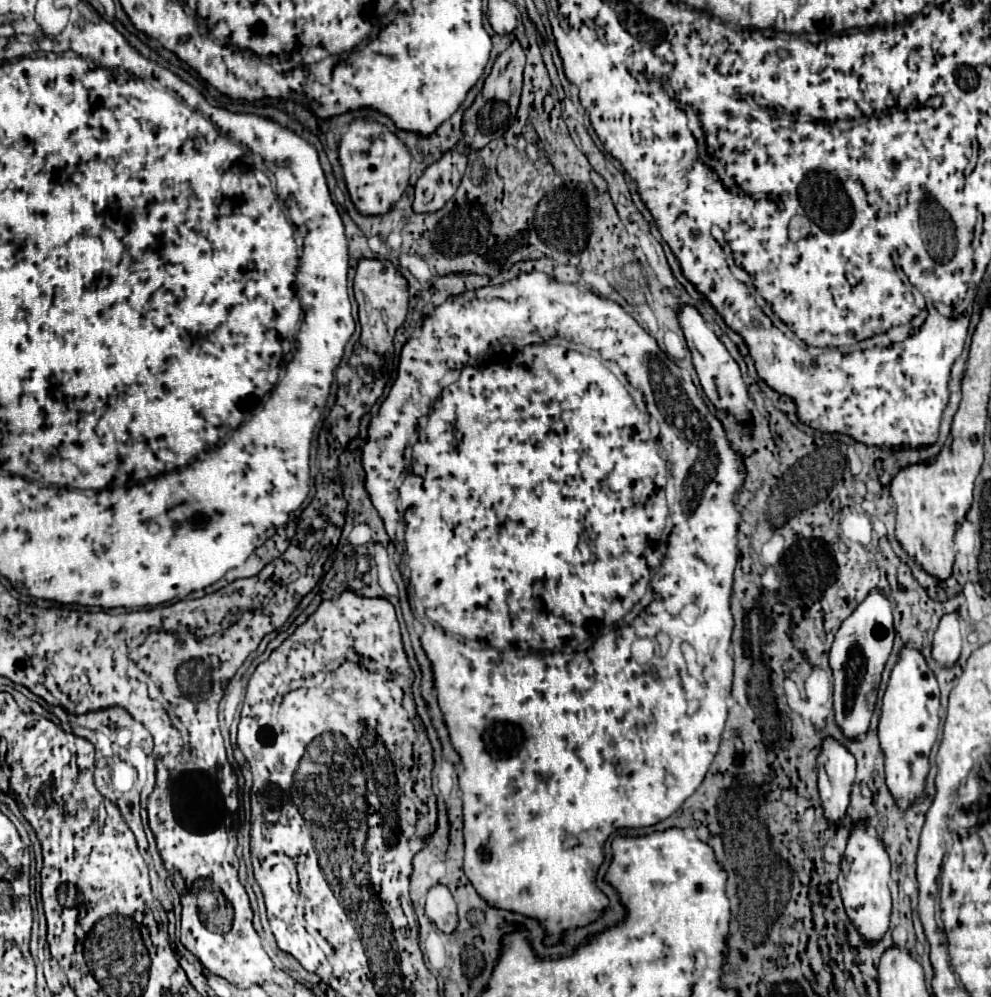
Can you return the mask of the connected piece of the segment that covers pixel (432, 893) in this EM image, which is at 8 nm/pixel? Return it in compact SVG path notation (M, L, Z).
M436 885L428 891L428 895L426 895L426 915L430 917L430 921L442 933L452 933L456 929L456 925L458 925L456 903L454 903L448 887Z

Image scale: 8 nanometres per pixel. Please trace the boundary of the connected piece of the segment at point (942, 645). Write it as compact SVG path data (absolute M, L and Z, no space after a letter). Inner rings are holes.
M956 613L944 615L932 641L932 659L942 667L954 667L962 647L962 623Z

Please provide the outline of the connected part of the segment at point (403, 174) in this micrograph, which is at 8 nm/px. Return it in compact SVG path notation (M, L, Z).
M356 119L340 139L340 165L350 199L360 215L384 215L402 197L410 179L410 157L404 143L378 123Z

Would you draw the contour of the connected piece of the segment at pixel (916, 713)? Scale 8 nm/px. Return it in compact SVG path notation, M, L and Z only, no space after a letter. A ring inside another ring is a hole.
M904 647L900 653L900 661L892 669L882 715L878 725L878 739L884 751L884 767L886 767L886 785L894 797L898 807L910 807L916 799L924 795L926 777L930 769L930 749L936 743L938 733L938 707L940 707L940 689L934 673L928 669L924 657L914 647Z

